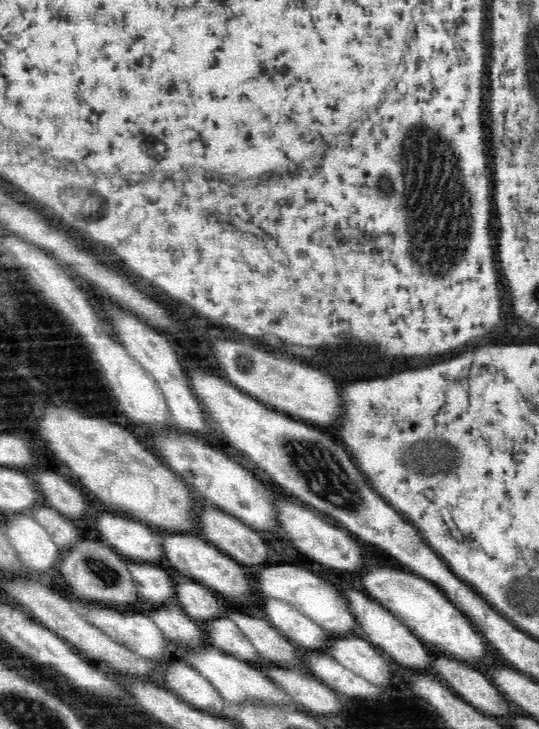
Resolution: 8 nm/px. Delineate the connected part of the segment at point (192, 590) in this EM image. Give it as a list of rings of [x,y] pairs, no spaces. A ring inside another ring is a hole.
[[[186,576],[176,578],[175,596],[186,614],[194,620],[212,620],[222,616],[222,612],[226,610],[218,602],[214,591]]]

